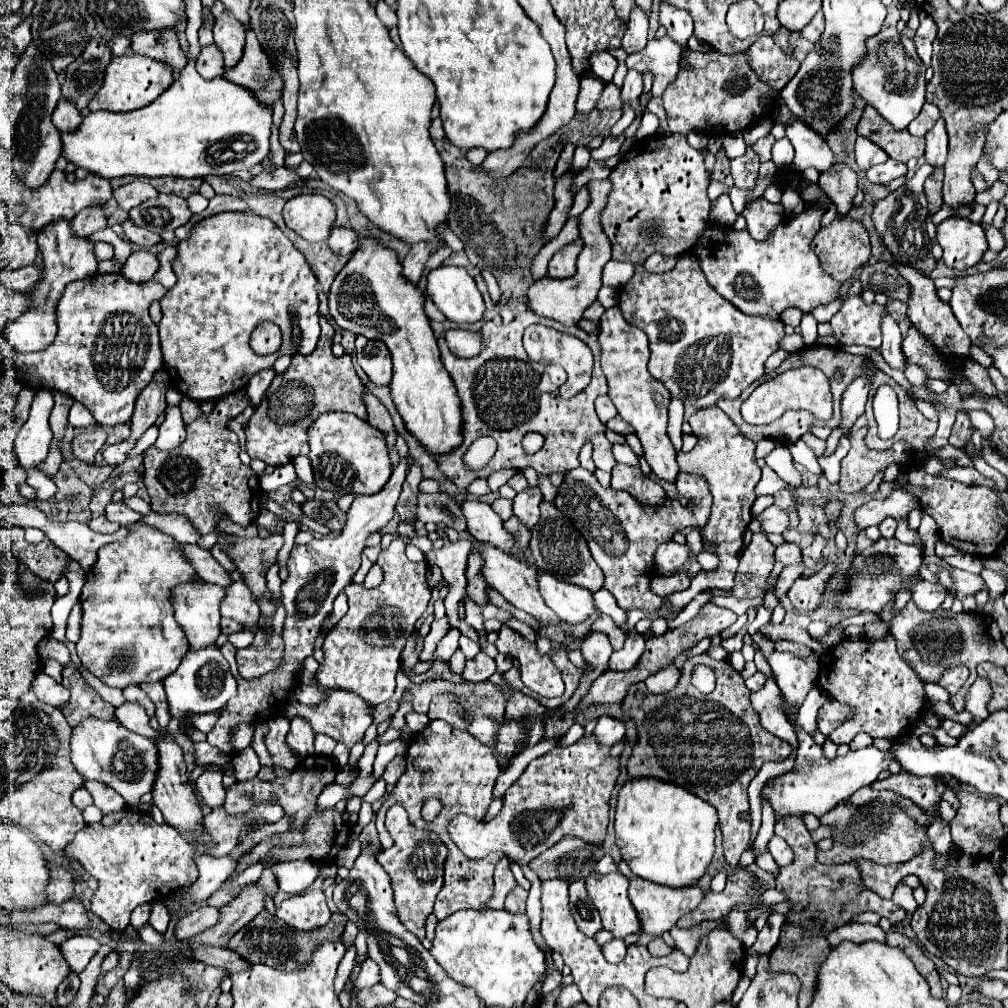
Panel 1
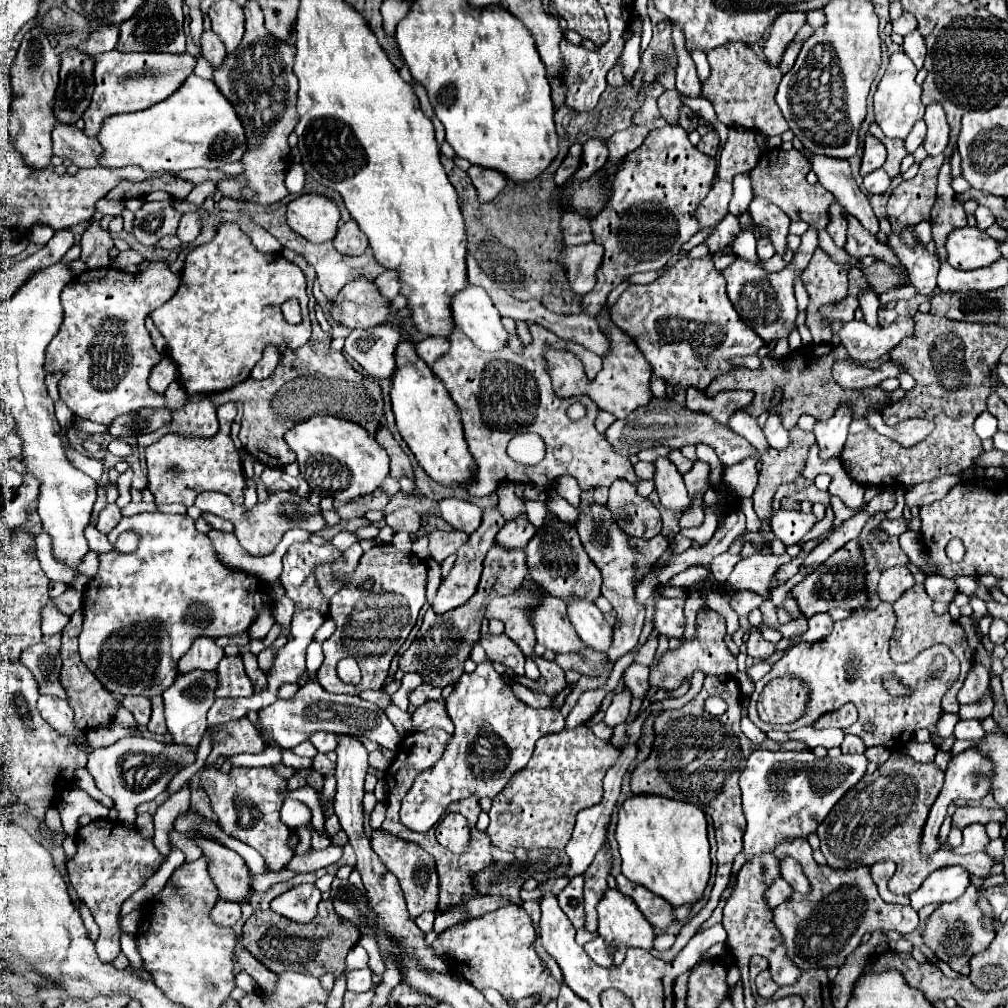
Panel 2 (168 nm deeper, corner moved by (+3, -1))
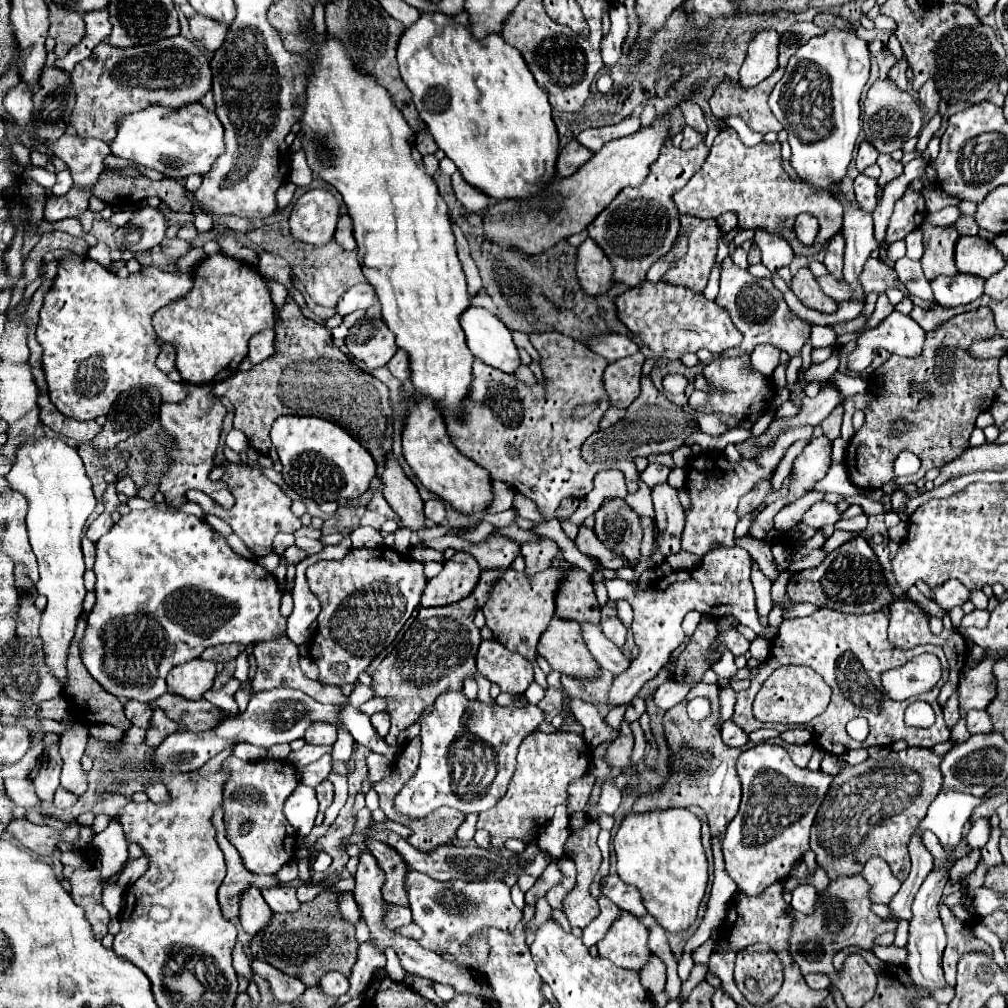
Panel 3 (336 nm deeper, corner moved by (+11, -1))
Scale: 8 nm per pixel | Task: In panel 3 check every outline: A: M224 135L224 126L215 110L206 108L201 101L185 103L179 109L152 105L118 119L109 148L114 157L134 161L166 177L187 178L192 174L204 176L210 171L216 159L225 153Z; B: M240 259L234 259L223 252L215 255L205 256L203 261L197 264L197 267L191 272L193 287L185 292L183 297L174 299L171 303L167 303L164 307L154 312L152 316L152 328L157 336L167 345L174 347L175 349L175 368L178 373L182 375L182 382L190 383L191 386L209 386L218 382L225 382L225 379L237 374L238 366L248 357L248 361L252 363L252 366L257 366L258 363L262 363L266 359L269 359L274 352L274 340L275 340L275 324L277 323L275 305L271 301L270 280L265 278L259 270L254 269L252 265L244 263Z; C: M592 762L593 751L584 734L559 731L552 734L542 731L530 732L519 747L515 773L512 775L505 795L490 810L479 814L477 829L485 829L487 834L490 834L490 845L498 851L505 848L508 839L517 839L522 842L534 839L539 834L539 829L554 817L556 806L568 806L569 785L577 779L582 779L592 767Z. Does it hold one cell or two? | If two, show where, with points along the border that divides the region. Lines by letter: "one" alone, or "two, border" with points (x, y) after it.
A: one
B: two, border (274, 330), (270, 328), (256, 333), (248, 342), (247, 356)
C: one

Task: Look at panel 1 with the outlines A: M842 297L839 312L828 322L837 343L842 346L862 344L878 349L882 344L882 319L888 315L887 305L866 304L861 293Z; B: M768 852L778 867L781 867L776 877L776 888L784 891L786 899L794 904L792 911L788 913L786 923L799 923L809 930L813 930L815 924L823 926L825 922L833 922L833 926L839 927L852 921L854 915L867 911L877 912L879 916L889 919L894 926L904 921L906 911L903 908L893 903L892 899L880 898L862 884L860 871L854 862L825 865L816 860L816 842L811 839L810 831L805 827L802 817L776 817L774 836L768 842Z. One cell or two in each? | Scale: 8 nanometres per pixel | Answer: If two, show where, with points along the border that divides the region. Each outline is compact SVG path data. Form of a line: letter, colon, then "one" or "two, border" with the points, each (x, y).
A: one
B: two, border (774, 835), (779, 836), (793, 852), (792, 859), (781, 867)

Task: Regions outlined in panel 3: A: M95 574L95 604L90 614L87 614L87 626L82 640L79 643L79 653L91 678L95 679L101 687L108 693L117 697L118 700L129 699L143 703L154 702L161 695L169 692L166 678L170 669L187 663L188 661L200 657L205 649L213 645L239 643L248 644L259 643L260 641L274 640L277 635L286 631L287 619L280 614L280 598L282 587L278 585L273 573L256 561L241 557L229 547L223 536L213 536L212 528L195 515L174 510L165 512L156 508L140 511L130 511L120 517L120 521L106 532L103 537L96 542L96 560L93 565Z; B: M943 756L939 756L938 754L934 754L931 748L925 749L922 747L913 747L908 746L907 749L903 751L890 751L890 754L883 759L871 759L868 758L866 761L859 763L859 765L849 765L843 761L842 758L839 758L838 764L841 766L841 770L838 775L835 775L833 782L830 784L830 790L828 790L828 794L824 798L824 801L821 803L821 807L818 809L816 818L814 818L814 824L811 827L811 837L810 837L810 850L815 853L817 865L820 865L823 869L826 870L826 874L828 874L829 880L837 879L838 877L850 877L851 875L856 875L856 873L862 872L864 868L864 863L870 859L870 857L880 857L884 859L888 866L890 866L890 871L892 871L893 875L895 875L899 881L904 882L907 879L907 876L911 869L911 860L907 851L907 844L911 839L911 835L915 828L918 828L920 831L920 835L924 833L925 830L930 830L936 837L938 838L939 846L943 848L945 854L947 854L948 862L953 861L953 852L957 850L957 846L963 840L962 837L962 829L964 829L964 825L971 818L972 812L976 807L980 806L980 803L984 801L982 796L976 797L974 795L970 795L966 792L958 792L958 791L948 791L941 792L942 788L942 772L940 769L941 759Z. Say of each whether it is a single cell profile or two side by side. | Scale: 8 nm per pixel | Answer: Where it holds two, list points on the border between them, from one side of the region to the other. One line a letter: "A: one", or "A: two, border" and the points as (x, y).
A: one
B: two, border (940, 792), (927, 807), (927, 811), (916, 825), (917, 827)

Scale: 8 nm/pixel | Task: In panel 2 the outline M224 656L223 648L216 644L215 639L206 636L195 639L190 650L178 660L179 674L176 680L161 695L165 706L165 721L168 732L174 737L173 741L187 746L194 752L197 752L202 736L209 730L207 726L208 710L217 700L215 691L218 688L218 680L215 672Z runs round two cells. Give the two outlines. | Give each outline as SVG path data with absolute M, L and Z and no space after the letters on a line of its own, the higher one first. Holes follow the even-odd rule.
M200 637L194 640L190 650L178 660L179 674L191 671L216 672L220 660L224 658L224 650L210 637Z
M191 671L190 673L178 674L174 683L162 692L165 706L165 721L168 732L174 737L173 741L179 745L187 746L191 751L197 752L202 736L209 730L207 726L207 714L213 703L218 688L217 673L206 671Z

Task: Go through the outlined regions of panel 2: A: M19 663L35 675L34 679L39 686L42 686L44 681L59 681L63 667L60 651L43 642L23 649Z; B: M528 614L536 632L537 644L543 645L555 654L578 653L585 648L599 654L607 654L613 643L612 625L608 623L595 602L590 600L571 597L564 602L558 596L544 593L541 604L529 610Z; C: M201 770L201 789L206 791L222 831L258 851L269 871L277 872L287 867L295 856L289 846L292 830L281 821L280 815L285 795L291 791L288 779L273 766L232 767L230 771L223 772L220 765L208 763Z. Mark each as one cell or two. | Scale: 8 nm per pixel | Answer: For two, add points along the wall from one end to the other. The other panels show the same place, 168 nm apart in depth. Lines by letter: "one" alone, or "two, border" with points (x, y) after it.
A: one
B: two, border (567, 602), (566, 618), (585, 647)
C: one

